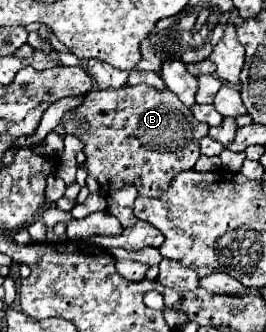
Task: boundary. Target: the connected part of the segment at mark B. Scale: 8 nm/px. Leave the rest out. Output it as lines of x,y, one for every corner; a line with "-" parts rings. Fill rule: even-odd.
145,85
91,91
75,113
89,121
89,131
79,131
77,123
67,123
67,131
85,141
87,173
99,181
105,193
135,183
141,195
161,195
177,173
195,167
199,159
199,139
209,131
209,125
197,123
189,107
179,103
177,95

